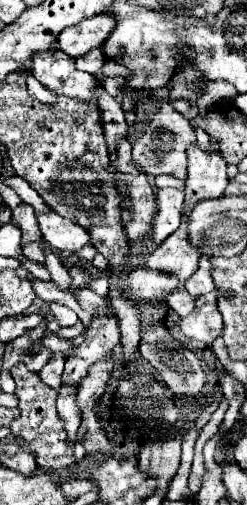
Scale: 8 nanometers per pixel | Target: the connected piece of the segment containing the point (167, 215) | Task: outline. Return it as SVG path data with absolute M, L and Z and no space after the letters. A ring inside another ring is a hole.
M162 188L158 196L160 196L160 200L156 200L158 212L154 216L154 226L152 226L154 244L162 244L162 240L166 240L166 236L170 236L180 226L182 204L184 204L184 192L174 188Z

